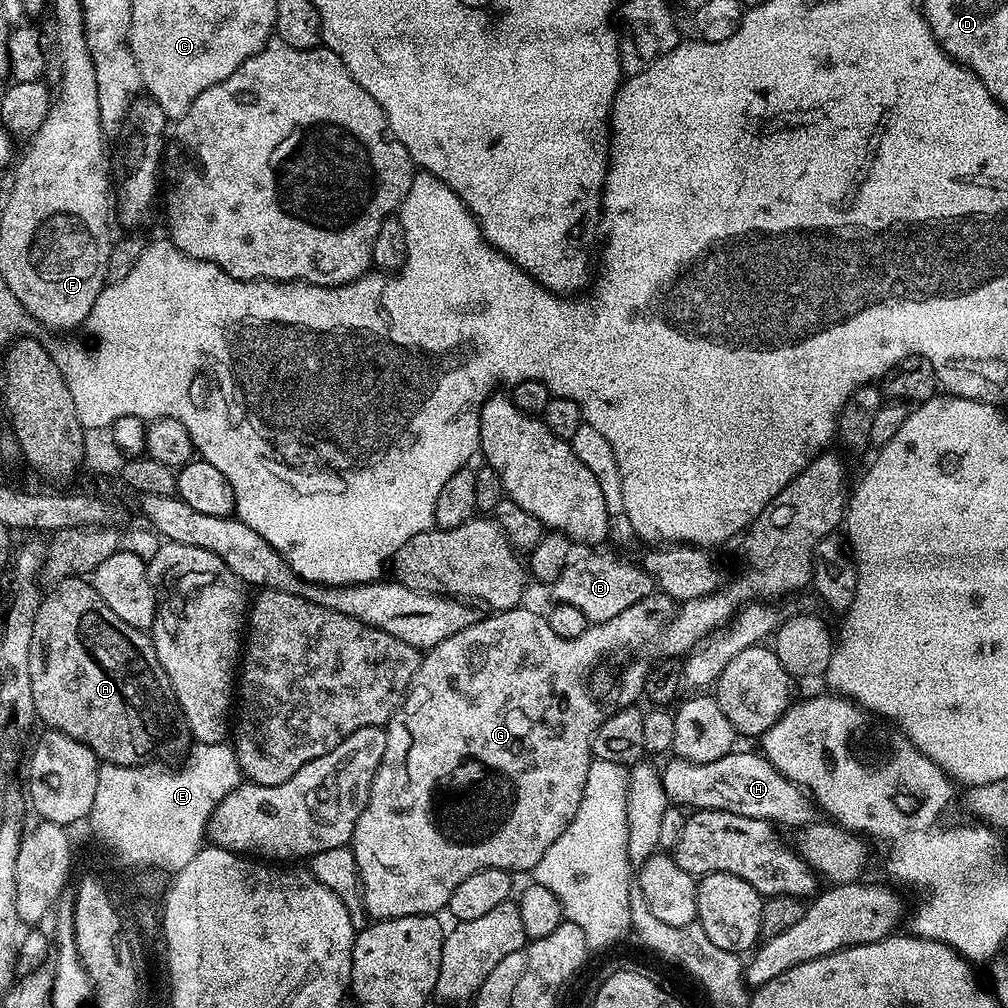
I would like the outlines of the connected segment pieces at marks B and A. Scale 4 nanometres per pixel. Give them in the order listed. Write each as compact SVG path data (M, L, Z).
M584 556L573 559L562 570L562 574L551 585L550 592L562 604L578 606L578 610L592 624L603 624L604 621L621 614L622 610L634 606L642 599L653 595L654 581L639 563L631 564L628 560L619 560L616 556Z
M67 576L64 580L55 581L52 588L44 596L41 604L35 605L36 617L34 618L34 638L30 642L30 654L28 655L28 674L30 690L33 691L34 710L36 719L45 729L61 732L94 750L94 754L105 764L121 764L122 766L136 766L147 761L155 752L168 748L180 736L182 730L182 715L179 702L176 700L175 690L172 689L170 678L166 670L162 670L162 662L158 662L158 654L152 645L151 635L147 631L130 626L102 602L102 598L96 593L87 579L78 576Z

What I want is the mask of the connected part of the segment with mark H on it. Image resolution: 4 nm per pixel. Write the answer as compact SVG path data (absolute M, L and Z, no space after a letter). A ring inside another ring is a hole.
M733 750L718 758L718 762L705 764L672 758L664 772L659 773L659 778L669 801L688 810L726 810L734 814L761 816L773 822L785 820L786 823L797 826L803 826L810 820L807 812L810 800L805 789L793 780L786 779L770 761L757 753L755 756L752 752Z

